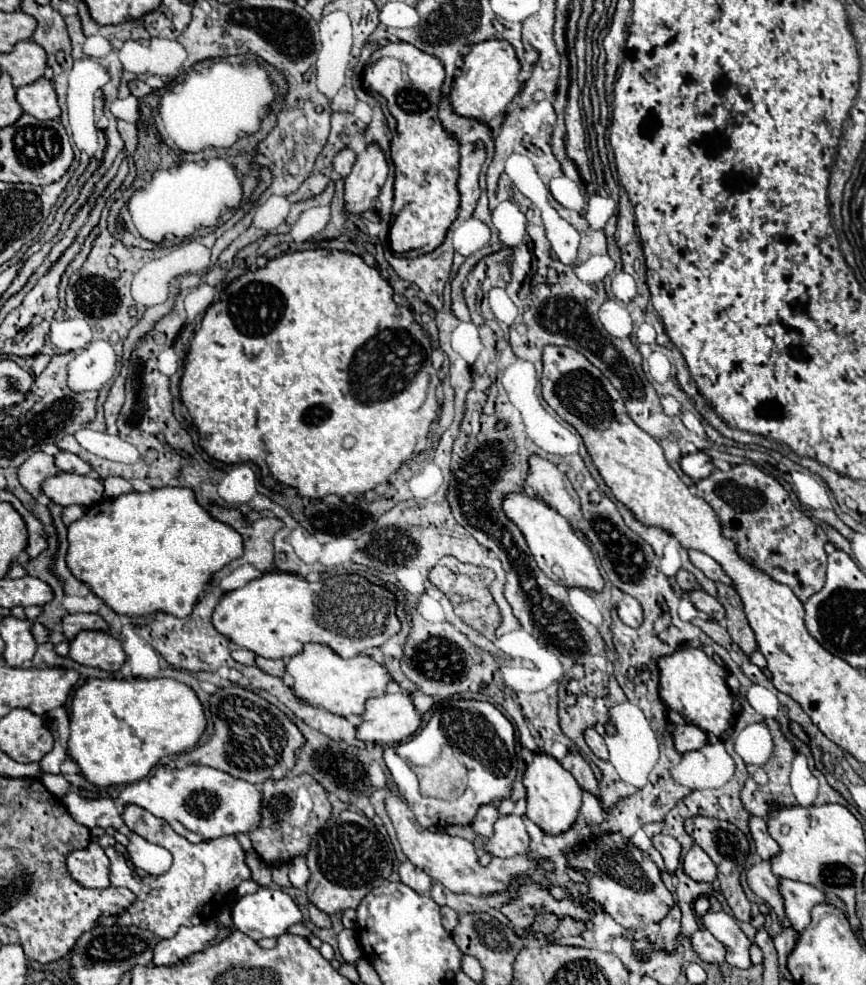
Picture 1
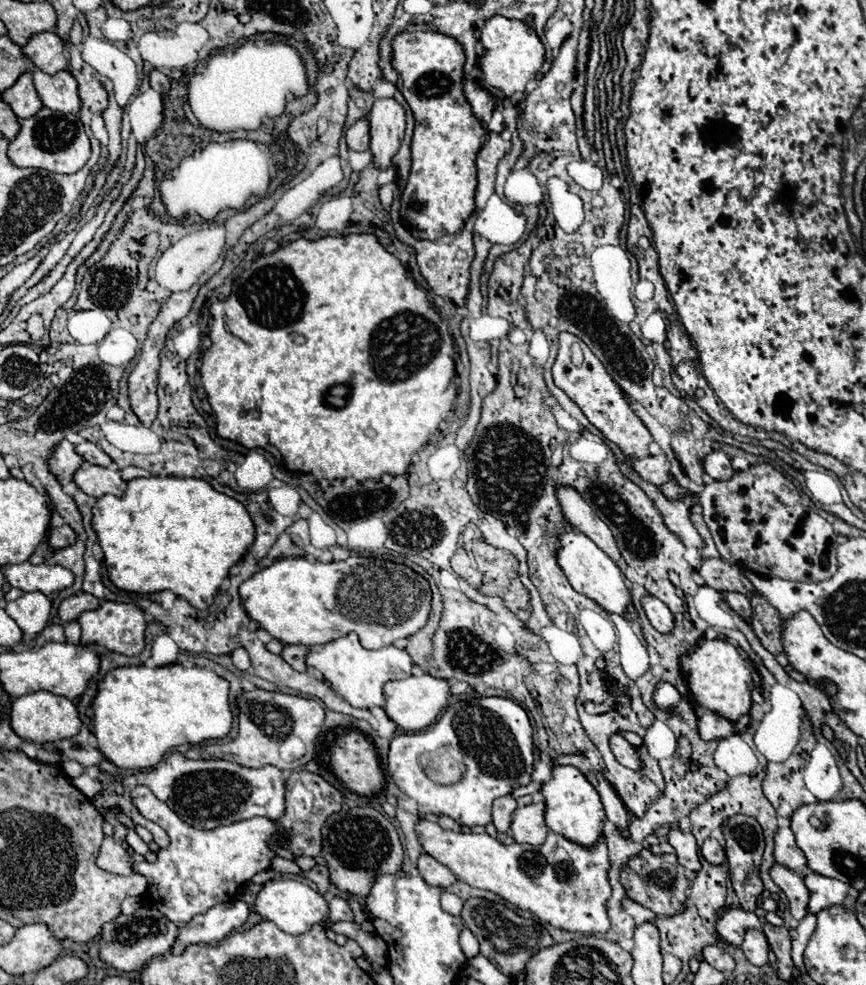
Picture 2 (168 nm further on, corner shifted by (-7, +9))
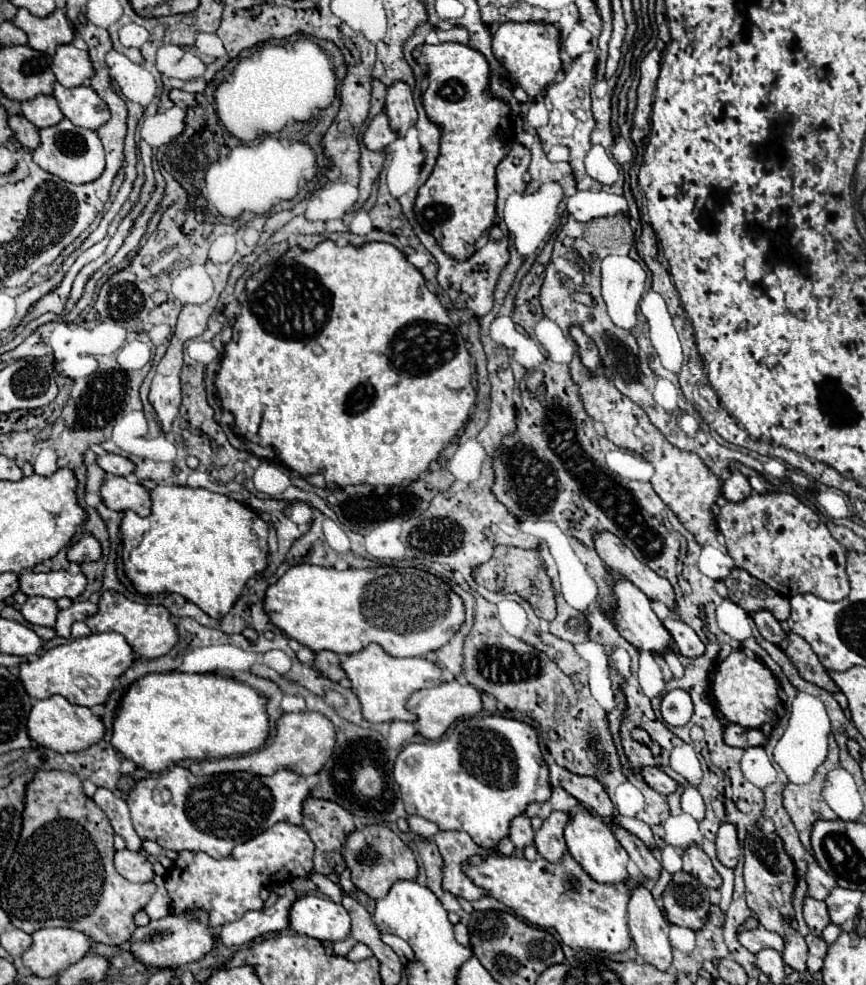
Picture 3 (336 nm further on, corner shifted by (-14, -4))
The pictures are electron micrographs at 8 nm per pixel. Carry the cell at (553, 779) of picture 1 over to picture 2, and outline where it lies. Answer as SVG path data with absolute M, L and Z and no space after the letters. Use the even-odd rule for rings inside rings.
M555 764L551 770L551 780L541 786L541 794L545 798L545 822L553 832L587 848L599 842L605 822L605 810L601 806L597 790L589 784L589 780L585 780L579 768Z

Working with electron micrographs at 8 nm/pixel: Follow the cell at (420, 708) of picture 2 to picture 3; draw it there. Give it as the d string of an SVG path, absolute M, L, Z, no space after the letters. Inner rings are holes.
M454 679L438 687L416 691L408 701L408 709L418 715L416 727L420 735L424 735L426 739L440 739L456 719L466 715L478 715L482 711L482 693L474 685L460 683Z

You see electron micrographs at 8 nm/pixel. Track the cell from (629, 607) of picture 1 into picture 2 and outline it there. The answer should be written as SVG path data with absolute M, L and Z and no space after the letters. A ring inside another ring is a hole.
M645 594L641 598L641 604L643 604L643 610L645 610L645 616L647 620L651 622L651 626L659 632L671 632L673 628L673 614L669 612L669 608L655 596L649 596Z

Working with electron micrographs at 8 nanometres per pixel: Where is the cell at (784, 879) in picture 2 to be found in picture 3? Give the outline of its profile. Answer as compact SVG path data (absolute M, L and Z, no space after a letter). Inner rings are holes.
M806 897L806 901L804 901L804 919L812 933L822 933L824 927L828 927L832 923L824 901L818 901L812 897Z

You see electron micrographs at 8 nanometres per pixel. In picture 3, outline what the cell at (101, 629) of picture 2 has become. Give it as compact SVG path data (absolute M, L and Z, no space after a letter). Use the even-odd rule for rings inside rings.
M104 591L100 595L98 613L88 617L86 625L92 629L92 633L104 633L104 631L122 633L134 647L134 651L146 659L162 657L178 643L178 625L172 621L172 615L164 605L136 603L116 591Z

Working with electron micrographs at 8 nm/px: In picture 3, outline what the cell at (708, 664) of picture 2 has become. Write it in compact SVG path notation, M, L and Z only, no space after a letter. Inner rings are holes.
M732 651L726 661L722 661L714 673L712 679L712 693L714 693L714 701L716 707L720 709L720 713L732 721L738 723L742 727L756 727L760 729L766 723L776 721L776 707L780 703L778 697L778 679L774 677L774 673L760 663L754 657L748 657L744 651Z

